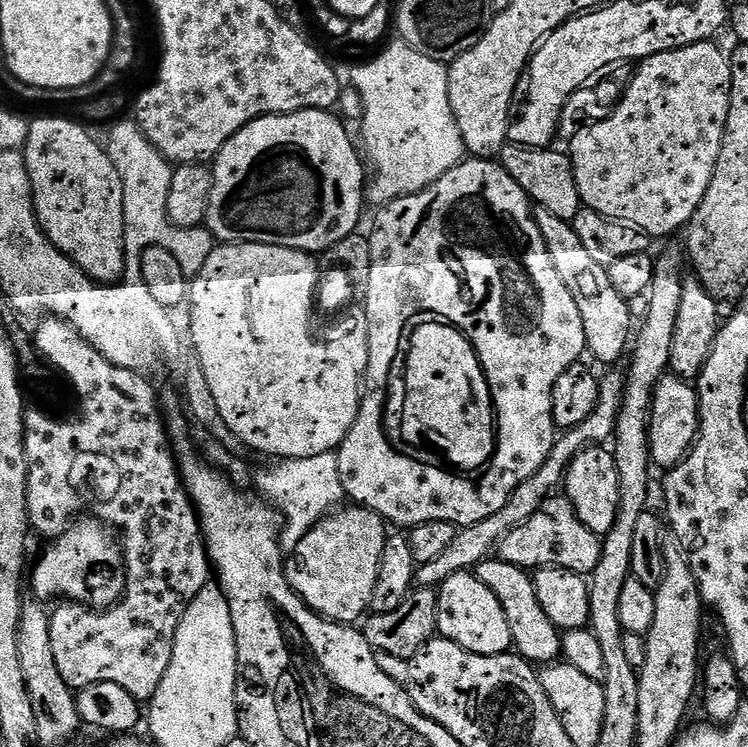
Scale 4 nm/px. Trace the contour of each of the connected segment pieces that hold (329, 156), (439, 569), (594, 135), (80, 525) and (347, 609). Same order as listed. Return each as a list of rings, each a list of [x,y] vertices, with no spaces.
[[[308,108],[304,112],[263,116],[250,122],[242,130],[238,130],[238,134],[234,134],[234,138],[230,138],[226,146],[222,146],[222,150],[214,157],[214,163],[211,165],[212,202],[208,206],[206,221],[208,231],[217,241],[226,244],[269,244],[293,248],[309,254],[322,254],[327,248],[333,248],[342,238],[353,235],[357,231],[356,223],[360,220],[360,211],[363,210],[364,204],[366,205],[366,172],[364,176],[365,161],[358,151],[357,141],[356,144],[352,141],[351,134],[344,127],[346,127],[345,121],[339,115],[323,108]]]
[[[616,370],[605,371],[608,373],[599,377],[598,406],[594,410],[594,414],[590,414],[590,418],[586,418],[586,422],[567,429],[557,439],[556,444],[546,458],[546,462],[542,462],[542,466],[537,472],[526,482],[522,482],[522,486],[518,486],[514,490],[514,494],[510,494],[508,504],[502,506],[502,510],[498,510],[498,514],[490,514],[490,518],[482,518],[482,522],[461,527],[457,531],[454,542],[450,542],[450,547],[439,558],[434,558],[430,562],[419,565],[416,569],[416,584],[419,587],[439,589],[440,585],[446,582],[446,578],[450,578],[459,572],[475,569],[477,564],[489,559],[497,551],[499,544],[506,538],[506,534],[510,534],[510,530],[522,526],[522,522],[529,520],[563,485],[564,476],[568,472],[568,467],[572,464],[572,459],[581,450],[593,446],[607,445],[613,439],[618,414],[622,410],[626,376],[623,371],[612,371]]]
[[[705,42],[702,44],[691,44],[685,48],[675,48],[662,54],[654,54],[648,60],[639,61],[633,78],[624,89],[619,104],[612,109],[604,120],[593,120],[577,127],[571,133],[572,169],[574,178],[578,182],[578,194],[580,203],[585,208],[594,210],[611,220],[621,220],[623,224],[632,224],[640,228],[653,238],[659,236],[672,236],[676,231],[687,229],[688,223],[694,218],[702,198],[706,198],[706,190],[710,190],[710,182],[714,178],[714,166],[718,166],[718,154],[722,154],[722,142],[726,134],[726,122],[730,114],[730,98],[732,97],[732,62],[716,42]]]
[[[80,518],[49,544],[52,545],[41,554],[36,569],[30,572],[30,592],[35,599],[49,602],[67,598],[93,610],[107,610],[119,604],[128,589],[128,569],[124,566],[121,541],[113,529],[95,518]]]
[[[344,507],[329,512],[296,543],[286,571],[290,586],[310,610],[336,624],[352,626],[369,611],[390,528],[374,510]]]

